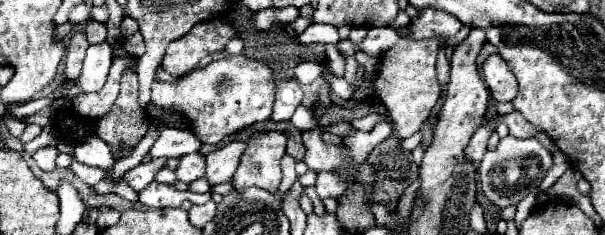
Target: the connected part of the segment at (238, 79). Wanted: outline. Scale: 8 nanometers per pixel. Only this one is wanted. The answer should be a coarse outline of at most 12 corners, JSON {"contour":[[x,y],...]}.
{"contour":[[243,55],[155,81],[151,101],[217,145],[267,121],[275,79]]}

